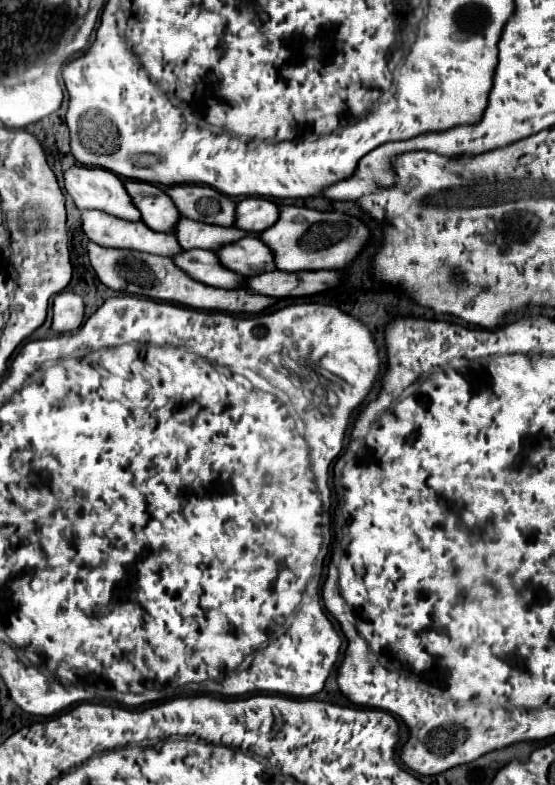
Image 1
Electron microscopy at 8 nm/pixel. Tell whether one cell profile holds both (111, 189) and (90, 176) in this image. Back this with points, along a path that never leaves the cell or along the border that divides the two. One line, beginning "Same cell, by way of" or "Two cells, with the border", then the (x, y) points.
Same cell, by way of (111, 186)

